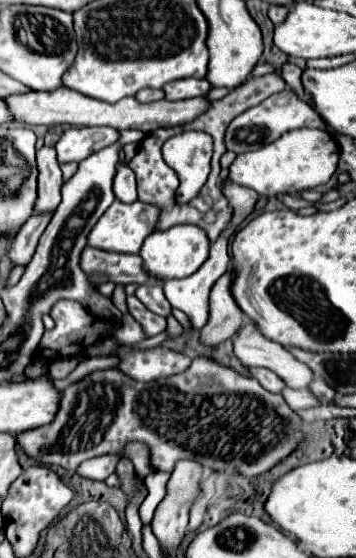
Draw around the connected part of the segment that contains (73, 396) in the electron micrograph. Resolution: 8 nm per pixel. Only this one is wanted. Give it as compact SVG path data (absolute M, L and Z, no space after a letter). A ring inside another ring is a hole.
M199 356L185 372L151 382L135 382L117 368L95 370L61 392L59 410L47 426L19 432L17 442L25 454L35 458L39 464L55 464L71 472L75 472L83 460L121 452L127 442L139 440L149 446L151 464L155 470L171 472L177 460L189 458L209 470L223 470L233 466L243 476L259 476L271 470L279 460L283 460L291 450L299 446L305 436L299 430L301 424L301 418L285 404L281 394L273 394L265 390L257 380L243 378L235 370Z

